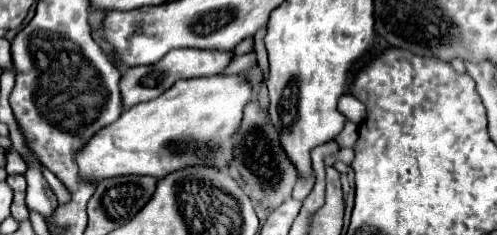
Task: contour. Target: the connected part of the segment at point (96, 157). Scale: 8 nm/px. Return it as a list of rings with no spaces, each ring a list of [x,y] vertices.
[[[239,74],[179,80],[161,96],[135,104],[113,124],[99,130],[75,158],[79,178],[95,184],[123,174],[163,178],[193,164],[211,164],[227,172],[227,164],[233,160],[231,136],[237,130],[249,100],[251,88]]]

